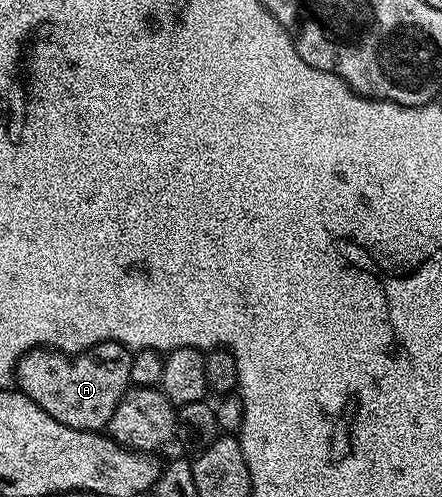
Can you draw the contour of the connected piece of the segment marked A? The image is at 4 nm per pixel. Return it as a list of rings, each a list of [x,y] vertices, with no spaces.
[[[101,342],[93,348],[87,348],[71,357],[68,354],[59,354],[53,348],[35,348],[29,350],[18,362],[16,371],[16,386],[23,394],[27,394],[31,400],[52,420],[60,420],[68,428],[77,430],[93,430],[102,432],[107,429],[120,404],[120,400],[131,389],[130,373],[132,372],[132,354],[126,347],[118,342]]]

